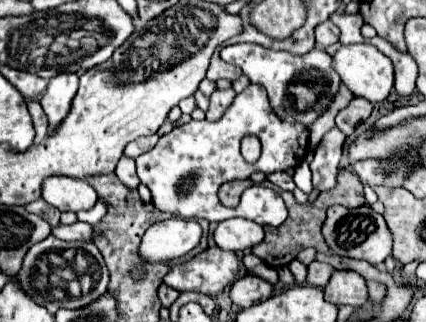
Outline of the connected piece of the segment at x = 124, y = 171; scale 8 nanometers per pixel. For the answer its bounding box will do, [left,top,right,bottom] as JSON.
[116,156,140,190]

